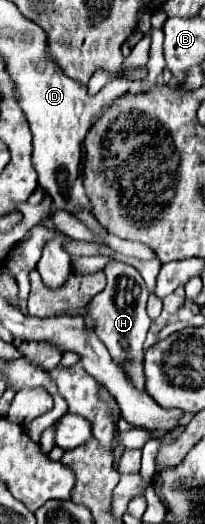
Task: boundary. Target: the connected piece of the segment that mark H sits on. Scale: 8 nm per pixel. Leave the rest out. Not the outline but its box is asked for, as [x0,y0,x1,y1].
[85,259,151,391]

